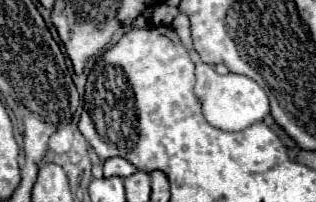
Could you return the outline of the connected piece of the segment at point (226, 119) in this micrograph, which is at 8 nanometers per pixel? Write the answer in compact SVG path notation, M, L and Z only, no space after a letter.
M202 61L196 63L196 95L202 101L204 117L210 125L222 129L222 131L242 131L250 127L256 121L262 121L270 113L270 103L266 91L252 79L236 73L218 75L212 65L206 65Z

